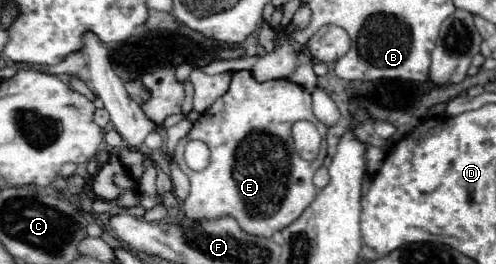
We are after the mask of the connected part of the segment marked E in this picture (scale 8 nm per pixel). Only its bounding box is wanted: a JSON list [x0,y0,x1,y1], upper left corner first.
[175,70,325,238]

